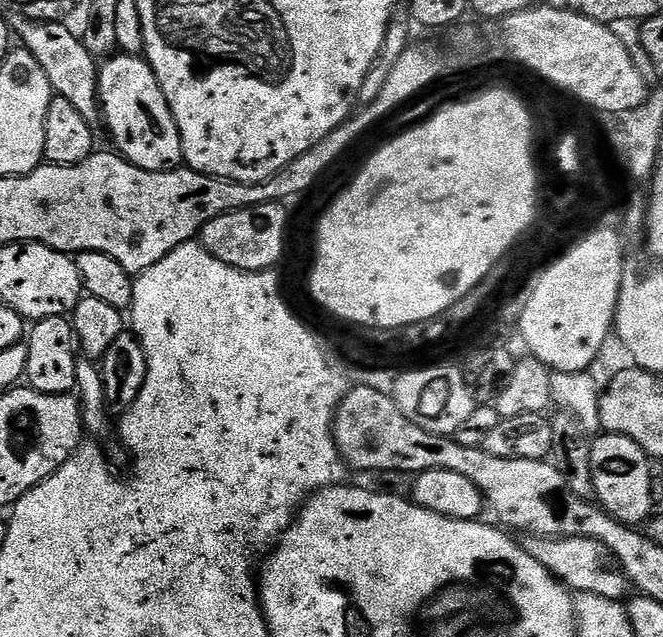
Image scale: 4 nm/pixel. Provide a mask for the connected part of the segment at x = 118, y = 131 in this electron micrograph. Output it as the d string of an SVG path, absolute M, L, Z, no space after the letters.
M113 54L99 65L102 124L112 135L115 151L134 166L151 172L172 172L184 164L180 131L147 59Z

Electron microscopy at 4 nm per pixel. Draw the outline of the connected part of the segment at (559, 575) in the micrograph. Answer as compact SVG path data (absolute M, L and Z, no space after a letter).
M528 536L523 541L523 546L530 554L530 558L542 562L542 566L546 566L546 570L550 570L550 574L573 594L589 592L598 598L623 601L624 595L630 592L628 579L624 577L607 550L596 540L590 538L551 540L549 536Z

